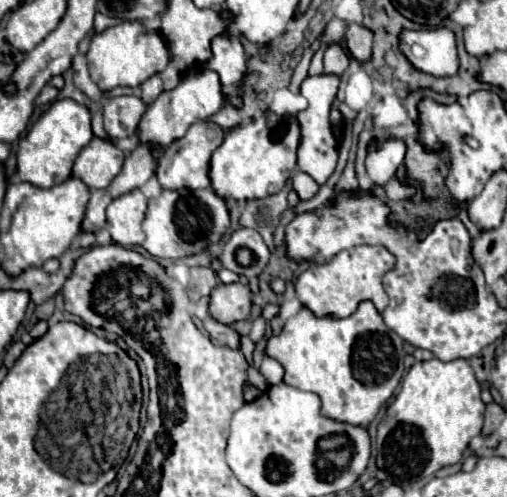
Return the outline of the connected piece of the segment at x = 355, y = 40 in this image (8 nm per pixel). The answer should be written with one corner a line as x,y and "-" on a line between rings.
350,25
346,31
346,49
360,63
370,61
372,55
372,31
362,25

